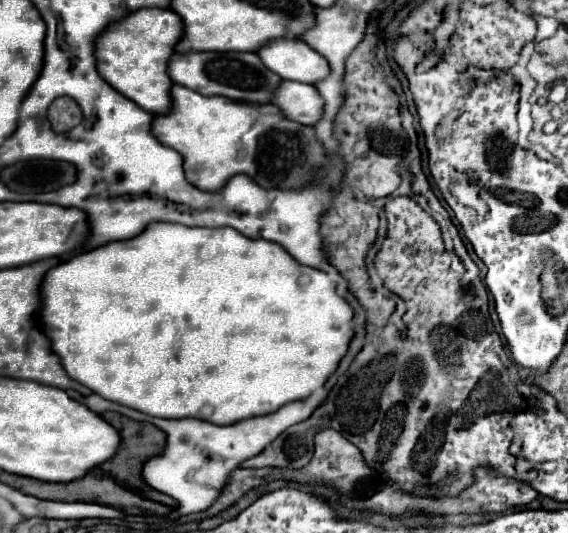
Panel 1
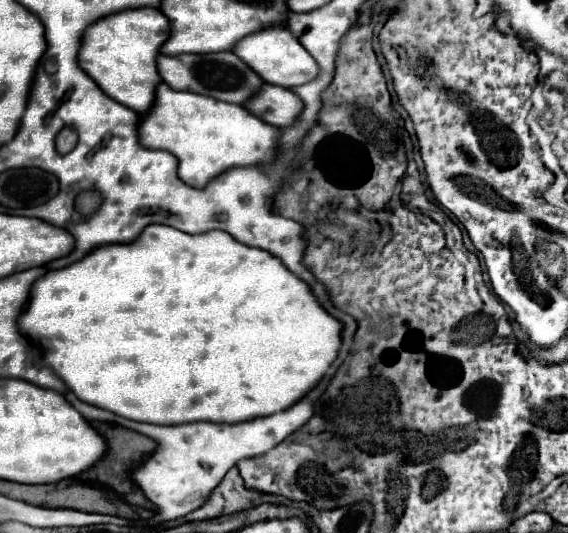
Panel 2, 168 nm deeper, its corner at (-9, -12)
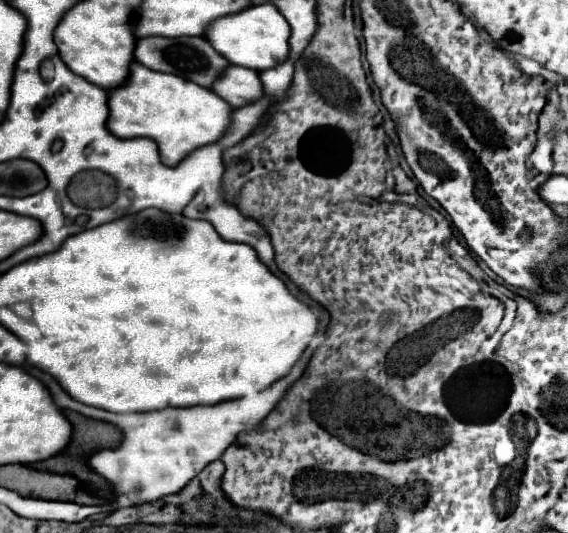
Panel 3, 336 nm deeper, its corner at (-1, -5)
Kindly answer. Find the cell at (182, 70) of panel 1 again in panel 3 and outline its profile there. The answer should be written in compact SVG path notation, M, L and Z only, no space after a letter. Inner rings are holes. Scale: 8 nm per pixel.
M143 37L137 39L135 59L143 63L149 69L163 71L163 73L175 73L183 79L189 79L201 87L211 87L211 83L223 73L223 69L229 65L225 57L221 57L205 37Z

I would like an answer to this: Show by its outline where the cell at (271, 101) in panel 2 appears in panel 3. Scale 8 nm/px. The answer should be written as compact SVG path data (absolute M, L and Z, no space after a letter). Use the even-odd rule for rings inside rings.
M229 65L229 69L211 85L211 91L231 107L243 107L261 97L261 81L257 75L259 73L253 69Z

